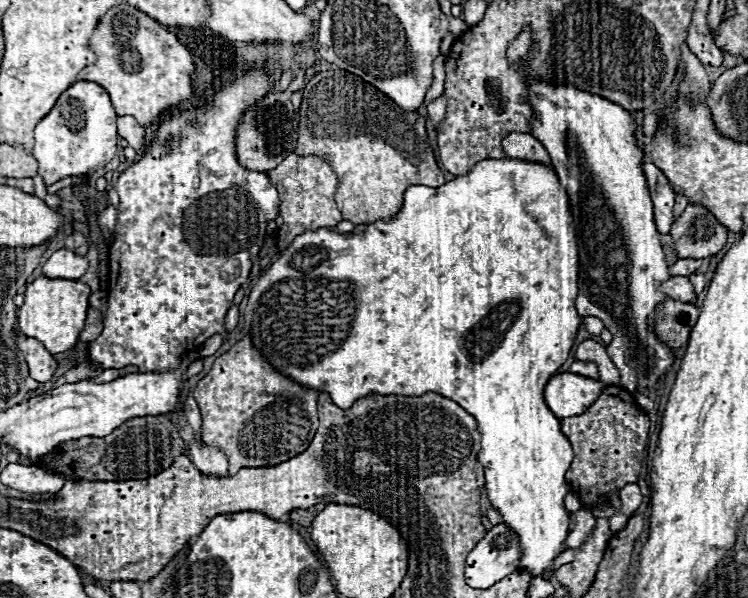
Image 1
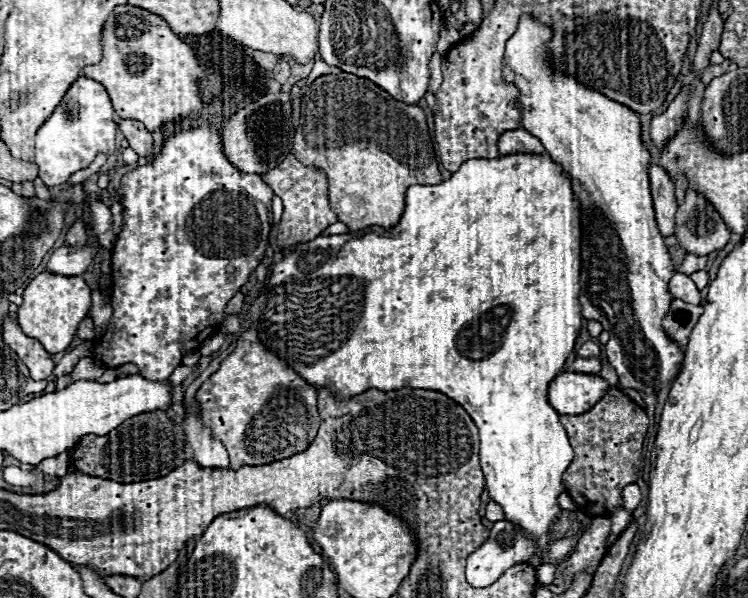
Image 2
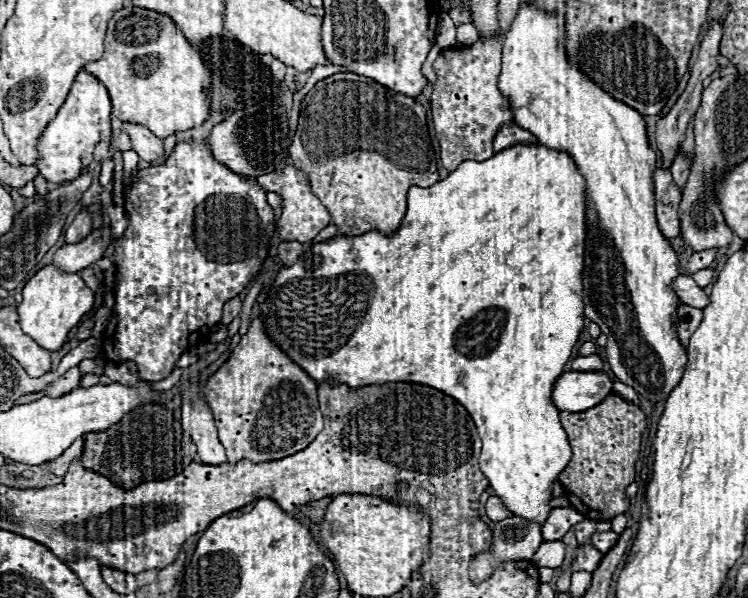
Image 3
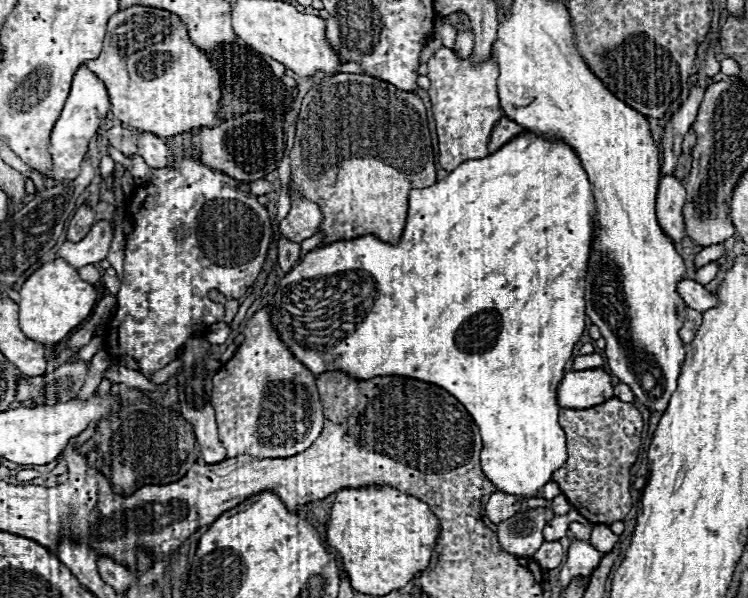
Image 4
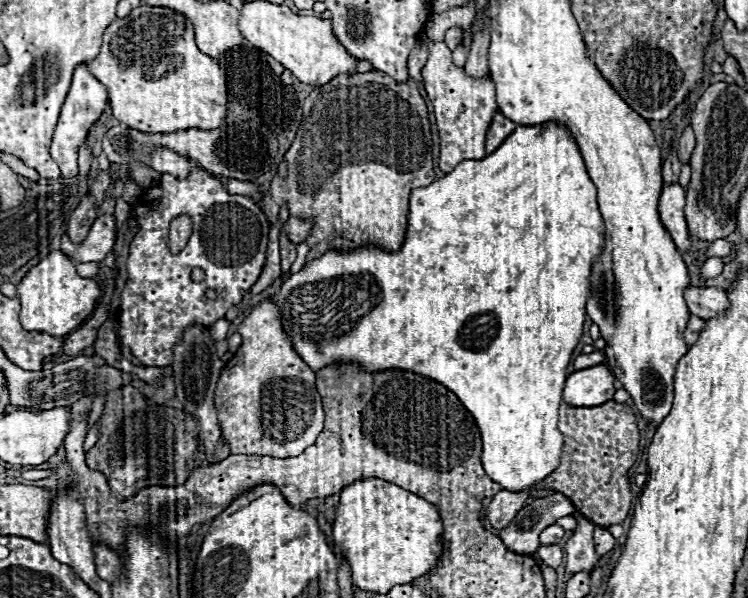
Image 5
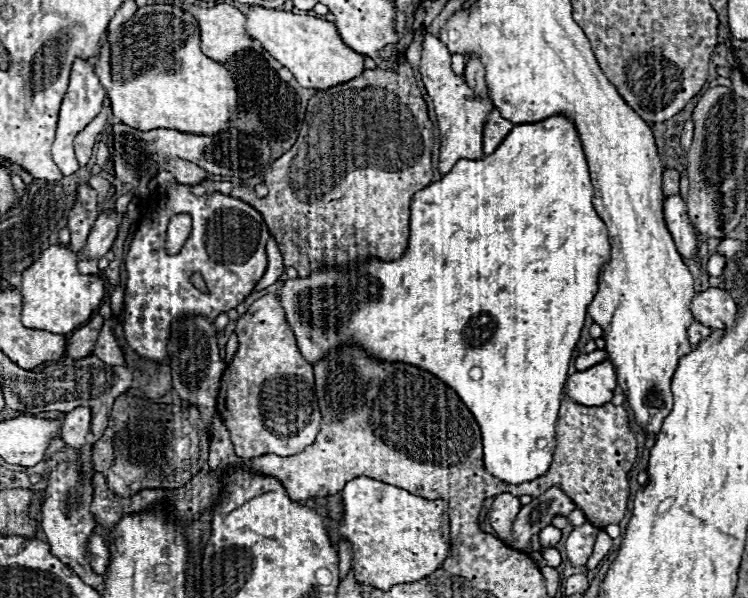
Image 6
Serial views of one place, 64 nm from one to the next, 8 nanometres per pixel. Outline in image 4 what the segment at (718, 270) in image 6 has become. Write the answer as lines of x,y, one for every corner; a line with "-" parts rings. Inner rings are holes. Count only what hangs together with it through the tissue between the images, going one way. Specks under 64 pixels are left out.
710,262
708,266
704,266
704,268
700,268
696,272
696,282
702,284
702,286
706,286
716,276
716,272
718,272
718,264
716,262

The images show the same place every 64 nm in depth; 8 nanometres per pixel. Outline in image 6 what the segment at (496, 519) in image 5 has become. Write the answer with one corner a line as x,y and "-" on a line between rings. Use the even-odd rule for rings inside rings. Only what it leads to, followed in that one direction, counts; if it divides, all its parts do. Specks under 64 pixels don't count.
504,492
504,494
498,494
492,502
492,508
490,508
490,524
492,528
498,532
498,538
500,540
510,540
510,532
512,532
512,522
520,510
520,498
518,496
512,496
510,492

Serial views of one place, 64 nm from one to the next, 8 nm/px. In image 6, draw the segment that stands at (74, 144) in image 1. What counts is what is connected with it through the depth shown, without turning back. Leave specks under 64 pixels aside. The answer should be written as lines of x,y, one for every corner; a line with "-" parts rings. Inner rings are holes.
76,60
72,66
72,74
70,74
70,84
68,84
68,92
64,96
62,108
60,108
60,118
58,118
58,130
56,130
56,140
52,144
52,156
54,162
58,164
58,168
62,170
64,176
72,176
78,170
78,162
74,156
74,138
78,136
78,132
82,132
86,128
86,124
90,120
94,120
102,108
102,100
106,98
106,90
100,84
100,80
94,74
94,68
90,62
86,60

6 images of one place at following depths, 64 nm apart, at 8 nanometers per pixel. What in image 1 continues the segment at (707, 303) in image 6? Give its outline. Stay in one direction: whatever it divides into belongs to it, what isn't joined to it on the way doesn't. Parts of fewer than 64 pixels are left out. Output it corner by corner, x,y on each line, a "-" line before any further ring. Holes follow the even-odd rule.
674,276
670,280
666,280
660,286
660,292
668,298
668,300
680,300
680,302
696,302
696,294
692,284
688,282
688,278
684,276

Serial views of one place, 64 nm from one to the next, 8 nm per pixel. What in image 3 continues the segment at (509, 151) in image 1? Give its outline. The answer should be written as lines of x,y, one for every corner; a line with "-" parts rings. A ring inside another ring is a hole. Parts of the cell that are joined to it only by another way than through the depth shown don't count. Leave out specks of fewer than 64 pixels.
510,124
510,126
500,128
500,132
496,134
496,138
494,138
494,152
502,152
502,150
512,148
516,144
538,144
538,142
536,142
536,138
528,130
520,128
516,124

